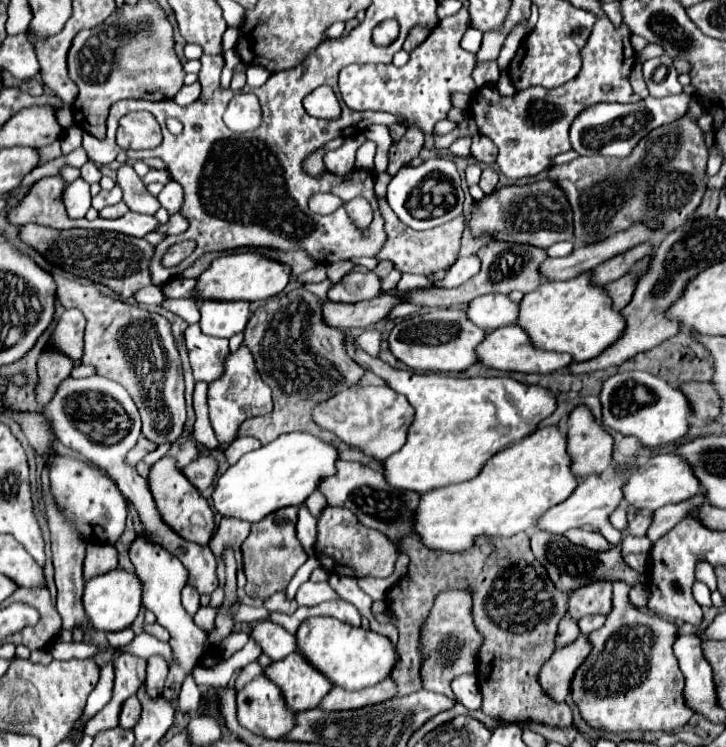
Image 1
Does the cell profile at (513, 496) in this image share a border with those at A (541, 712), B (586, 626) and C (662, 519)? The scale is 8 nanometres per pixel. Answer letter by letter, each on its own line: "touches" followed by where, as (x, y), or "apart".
A: touches (469, 548)
B: apart
C: apart

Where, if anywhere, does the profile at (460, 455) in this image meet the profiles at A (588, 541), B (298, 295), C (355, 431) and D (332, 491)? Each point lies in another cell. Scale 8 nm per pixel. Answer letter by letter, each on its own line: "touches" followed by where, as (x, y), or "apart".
A: apart
B: touches (351, 356)
C: touches (410, 423)
D: touches (396, 487)

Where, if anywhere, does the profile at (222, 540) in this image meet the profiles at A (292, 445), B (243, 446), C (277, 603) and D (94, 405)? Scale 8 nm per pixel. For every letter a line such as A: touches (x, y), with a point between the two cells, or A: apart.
A: touches (237, 519)
B: apart
C: apart
D: touches (211, 551)

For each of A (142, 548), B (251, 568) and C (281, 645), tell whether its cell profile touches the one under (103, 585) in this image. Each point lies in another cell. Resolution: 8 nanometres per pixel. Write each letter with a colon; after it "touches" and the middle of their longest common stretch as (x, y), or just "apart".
A: touches (141, 587)
B: apart
C: apart

